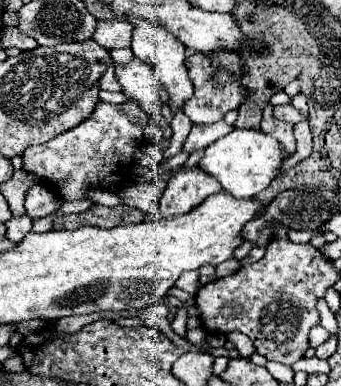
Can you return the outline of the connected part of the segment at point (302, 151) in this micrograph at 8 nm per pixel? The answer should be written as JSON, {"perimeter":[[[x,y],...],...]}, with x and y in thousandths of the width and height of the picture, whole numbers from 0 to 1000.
{"perimeter":[[[883,311],[859,326],[859,347],[871,358],[871,389],[865,399],[830,415],[815,459],[824,459],[859,430],[900,409],[906,394],[912,394],[912,337],[906,337],[906,321],[894,311]]]}

